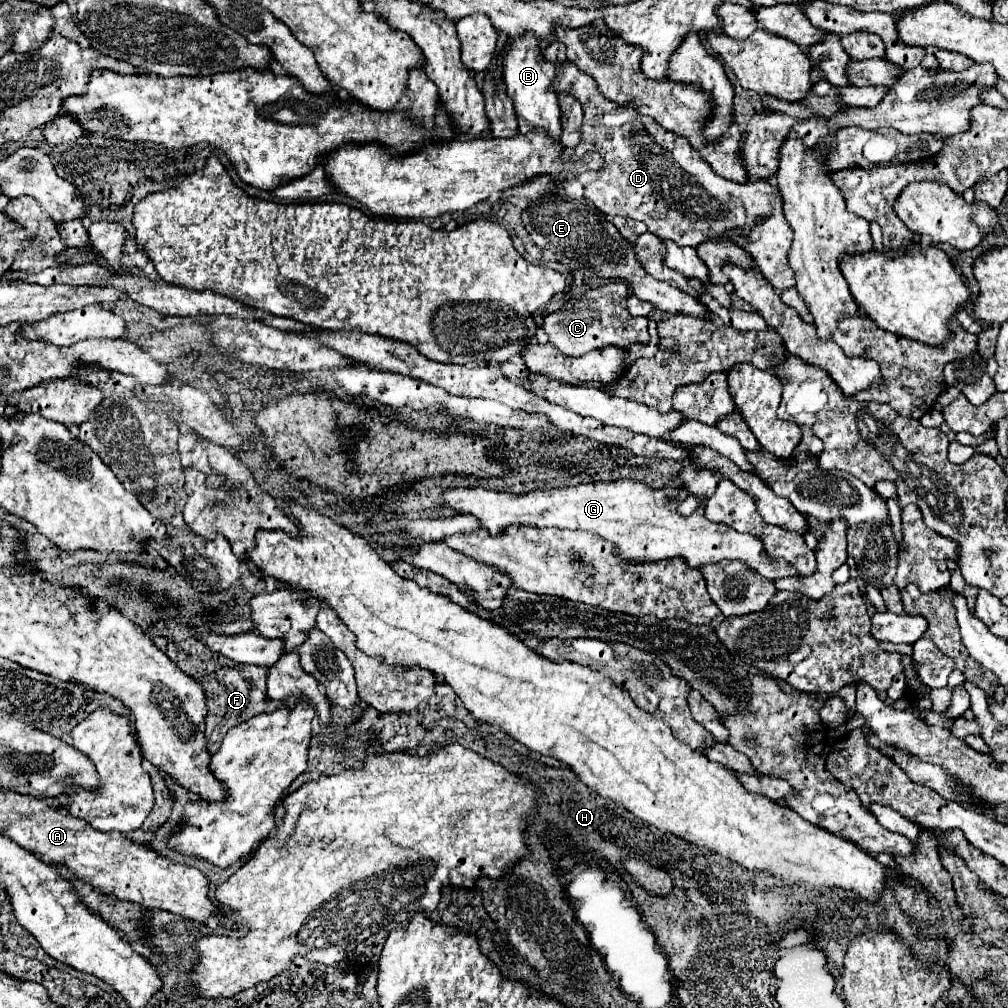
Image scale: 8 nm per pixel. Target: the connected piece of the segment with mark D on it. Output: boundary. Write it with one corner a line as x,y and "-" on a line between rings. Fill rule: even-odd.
566,61
564,65
558,65
554,89
558,93
560,91
572,93
582,103
582,109
584,109
582,141
576,147
574,157
584,155
588,151
598,151
606,159
606,165
600,171
582,173
576,177
584,185
584,197
590,203
594,203
596,209
600,209
604,215
610,215
610,217
624,215
624,217
640,219
646,223
648,231
652,231
654,235
668,237
676,241
678,245
690,245
690,247
698,247
702,241
708,241
708,239
718,241
726,237
726,233
730,233
732,229
742,229
748,235
748,231
764,227
762,231
764,237
762,235
760,237
740,235
740,237
734,237
732,241
748,251
748,255
756,261
762,275
772,283
772,287
778,293
794,287
794,277
792,277
792,269
788,263
788,251
792,245
792,229
784,219
782,199
780,199
780,191
776,183
756,181
756,183
740,185
740,183
734,183
730,179
716,175
712,167
700,157
700,153
696,153
696,149
688,145
688,141
684,141
680,135
672,131
662,129
652,117
642,117
640,113
636,113
634,107
620,107
614,101
608,101
600,93
594,79
582,73
580,69
576,69
576,65
572,65
570,61

